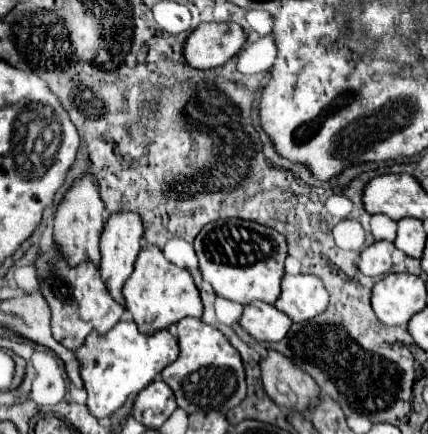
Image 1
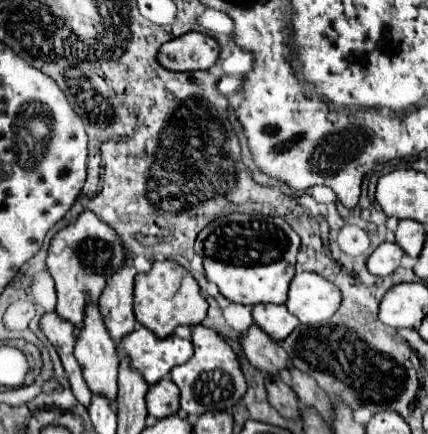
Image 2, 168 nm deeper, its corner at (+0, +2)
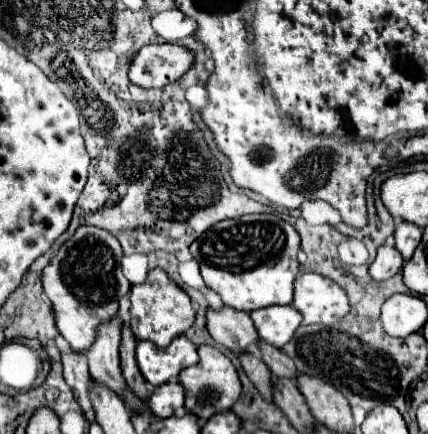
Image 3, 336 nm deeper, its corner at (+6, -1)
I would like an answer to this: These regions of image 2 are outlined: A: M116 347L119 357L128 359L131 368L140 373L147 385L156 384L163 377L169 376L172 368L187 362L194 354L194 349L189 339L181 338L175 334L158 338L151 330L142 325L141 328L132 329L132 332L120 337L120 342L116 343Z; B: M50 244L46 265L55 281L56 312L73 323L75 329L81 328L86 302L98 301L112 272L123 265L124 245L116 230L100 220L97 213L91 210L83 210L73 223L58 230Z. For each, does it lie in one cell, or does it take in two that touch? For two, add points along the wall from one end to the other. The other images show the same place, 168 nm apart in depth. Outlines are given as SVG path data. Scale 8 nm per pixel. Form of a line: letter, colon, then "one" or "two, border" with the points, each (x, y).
A: one
B: one

